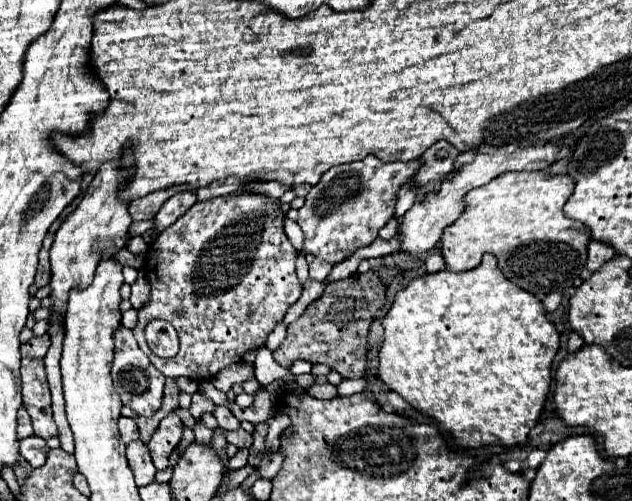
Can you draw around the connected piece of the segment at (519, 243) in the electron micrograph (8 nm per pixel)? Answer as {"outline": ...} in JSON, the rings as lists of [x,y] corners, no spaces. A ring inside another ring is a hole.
{"outline":[[[550,171],[532,173],[504,173],[484,187],[472,189],[466,195],[466,211],[456,223],[446,227],[442,235],[442,255],[446,259],[446,269],[468,271],[480,265],[484,253],[494,253],[500,271],[518,283],[522,289],[544,299],[552,291],[568,291],[580,283],[580,271],[588,261],[588,243],[592,241],[590,229],[580,221],[564,215],[564,203],[574,191],[574,179],[568,175],[554,175]]]}

